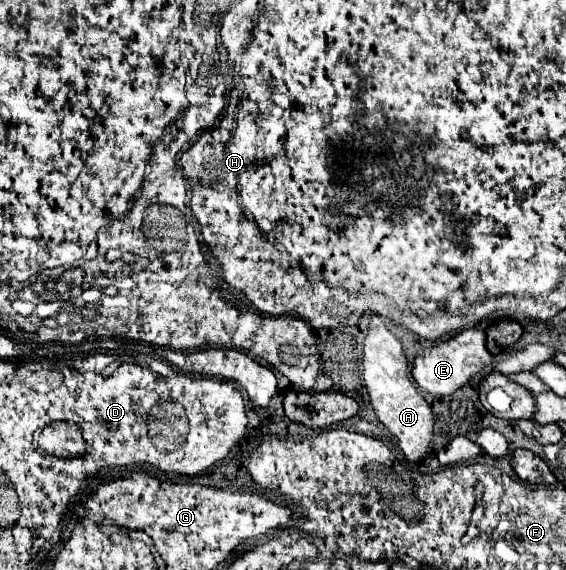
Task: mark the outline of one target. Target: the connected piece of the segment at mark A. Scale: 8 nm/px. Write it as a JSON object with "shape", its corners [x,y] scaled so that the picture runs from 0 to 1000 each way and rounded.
{"shape":[[[659,554],[652,586],[641,600],[641,667],[655,698],[655,709],[680,744],[680,751],[705,772],[705,782],[723,811],[740,811],[754,800],[765,772],[769,730],[751,698],[737,688],[730,667],[723,667],[723,639],[712,621],[708,600],[684,579],[673,554]]]}

